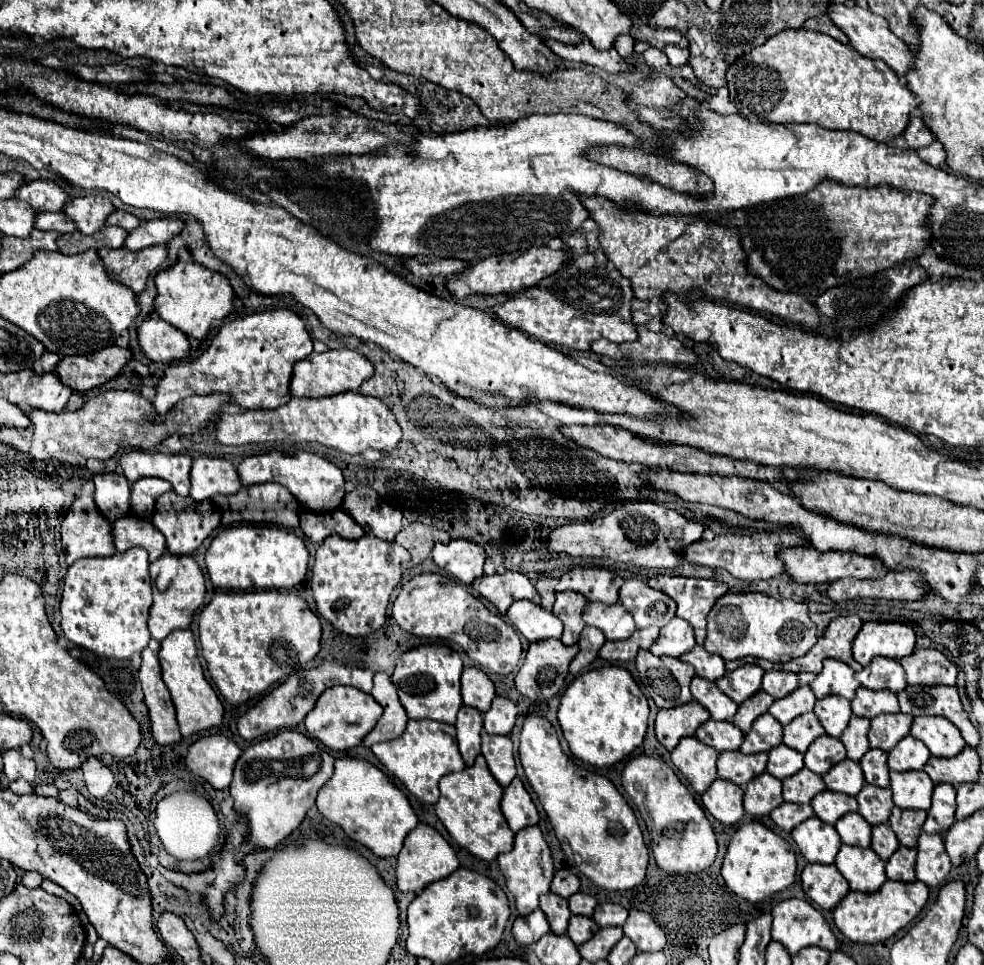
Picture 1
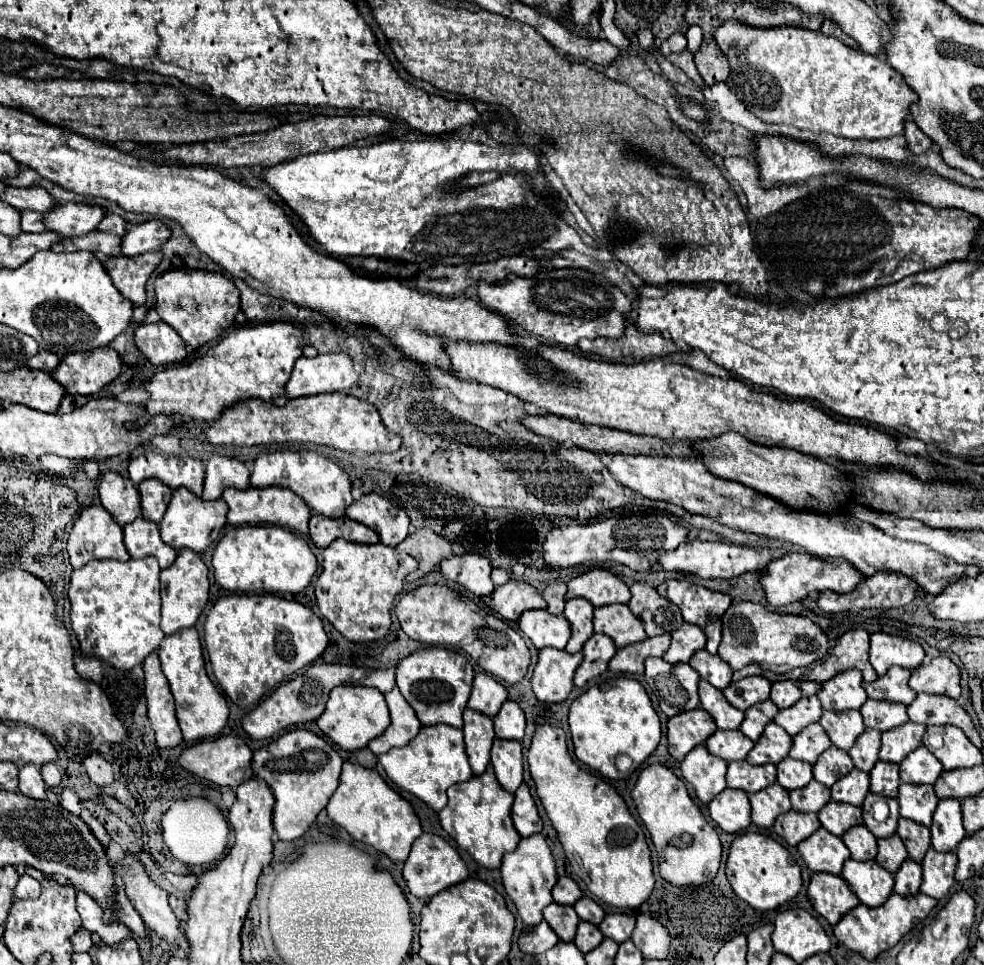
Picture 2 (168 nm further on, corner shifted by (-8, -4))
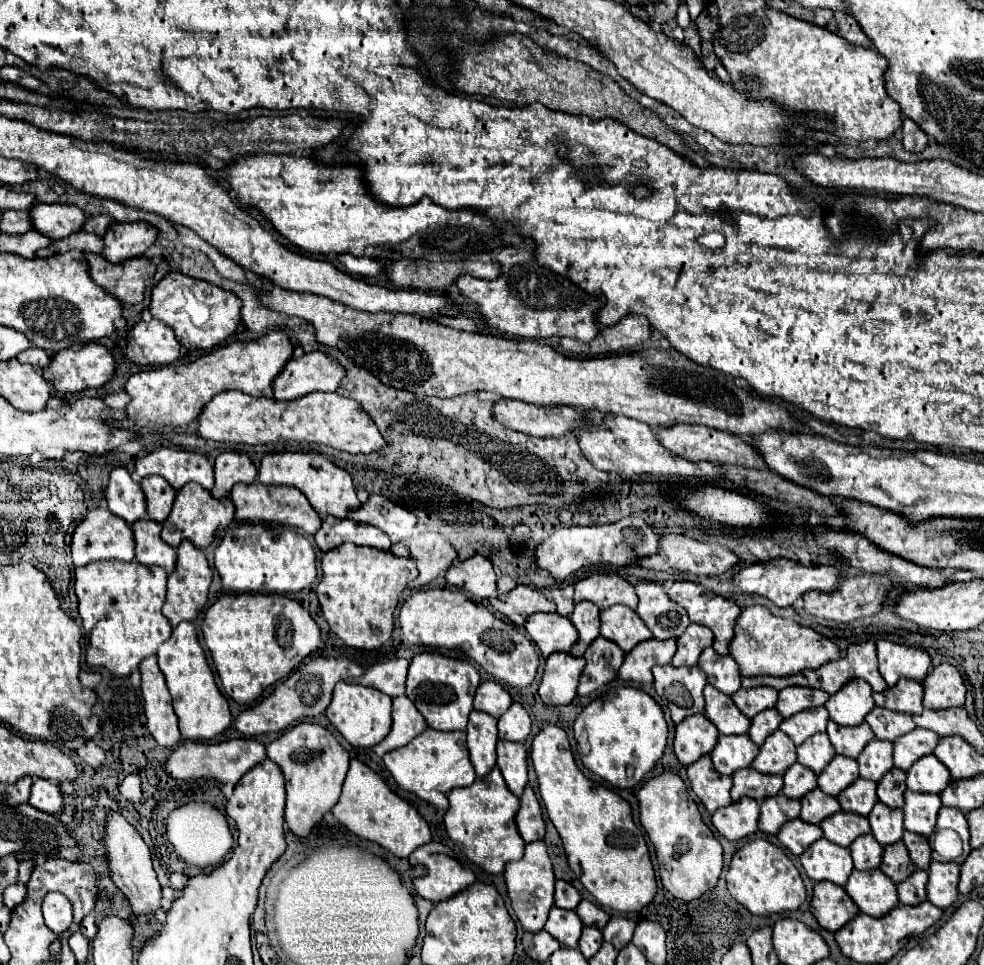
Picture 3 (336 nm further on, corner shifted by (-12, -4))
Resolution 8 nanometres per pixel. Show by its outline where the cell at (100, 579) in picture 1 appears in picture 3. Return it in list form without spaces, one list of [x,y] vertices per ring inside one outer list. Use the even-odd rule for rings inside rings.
[[[136,559],[130,563],[124,561],[92,561],[84,567],[76,567],[76,597],[78,597],[78,613],[82,617],[84,633],[88,635],[88,647],[86,647],[86,663],[90,667],[106,667],[110,673],[126,677],[138,665],[142,659],[154,655],[158,651],[158,645],[164,643],[172,627],[168,619],[162,615],[162,605],[166,599],[166,577],[164,569],[160,565],[142,565]]]

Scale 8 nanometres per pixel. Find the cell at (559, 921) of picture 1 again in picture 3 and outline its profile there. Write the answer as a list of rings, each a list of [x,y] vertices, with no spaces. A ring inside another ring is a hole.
[[[552,907],[544,929],[552,937],[556,937],[564,947],[578,947],[578,939],[580,939],[582,927],[584,925],[582,925],[580,917],[574,911]]]

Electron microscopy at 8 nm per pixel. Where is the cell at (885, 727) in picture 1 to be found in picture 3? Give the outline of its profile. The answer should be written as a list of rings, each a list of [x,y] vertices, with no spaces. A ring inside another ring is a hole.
[[[916,727],[914,731],[898,737],[894,741],[894,767],[908,771],[914,761],[934,751],[938,735],[930,729]]]

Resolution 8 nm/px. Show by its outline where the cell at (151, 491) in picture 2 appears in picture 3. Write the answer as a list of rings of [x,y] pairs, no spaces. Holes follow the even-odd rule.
[[[156,475],[144,477],[140,485],[142,485],[142,491],[146,495],[148,517],[152,521],[162,523],[172,511],[176,491],[172,489],[172,485],[168,485],[168,481],[164,481],[164,477],[156,477]]]

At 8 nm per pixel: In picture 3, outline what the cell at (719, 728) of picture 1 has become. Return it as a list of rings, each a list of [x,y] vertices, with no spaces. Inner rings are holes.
[[[720,735],[710,757],[720,773],[732,775],[738,769],[748,767],[754,761],[756,753],[758,745],[752,743],[748,735]]]

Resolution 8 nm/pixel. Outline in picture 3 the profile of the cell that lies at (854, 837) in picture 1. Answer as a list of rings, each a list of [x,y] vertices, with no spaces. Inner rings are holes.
[[[868,833],[868,835],[860,835],[852,845],[852,859],[854,859],[854,867],[856,869],[876,869],[882,861],[882,845]]]

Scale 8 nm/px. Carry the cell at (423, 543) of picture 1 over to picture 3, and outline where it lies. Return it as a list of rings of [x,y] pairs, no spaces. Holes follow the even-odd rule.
[[[424,533],[414,541],[400,541],[392,545],[390,551],[416,563],[420,571],[416,577],[416,589],[434,581],[458,557],[456,549],[440,533]]]

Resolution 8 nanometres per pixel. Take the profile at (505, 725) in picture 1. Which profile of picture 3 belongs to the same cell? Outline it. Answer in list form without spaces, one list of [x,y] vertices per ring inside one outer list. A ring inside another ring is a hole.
[[[512,703],[510,709],[498,719],[498,737],[506,741],[522,743],[530,735],[530,715],[520,703]]]

